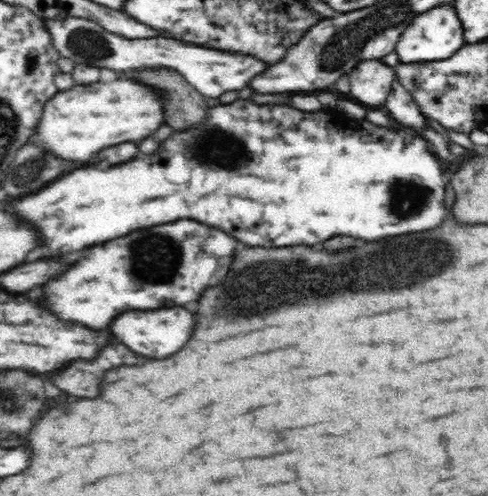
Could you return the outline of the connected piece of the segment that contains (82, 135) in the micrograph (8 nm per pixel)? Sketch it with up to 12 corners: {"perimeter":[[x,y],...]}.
{"perimeter":[[118,78],[46,102],[31,140],[64,160],[144,140],[162,93]]}

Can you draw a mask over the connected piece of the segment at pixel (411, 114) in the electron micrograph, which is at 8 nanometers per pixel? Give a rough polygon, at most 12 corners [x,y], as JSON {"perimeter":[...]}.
{"perimeter":[[392,82],[383,104],[395,124],[420,136],[434,124],[426,118],[412,95]]}

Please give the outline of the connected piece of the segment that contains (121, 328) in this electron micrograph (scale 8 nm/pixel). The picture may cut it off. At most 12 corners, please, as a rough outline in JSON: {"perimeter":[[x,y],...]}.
{"perimeter":[[182,306],[132,310],[110,324],[132,352],[168,358],[190,338]]}

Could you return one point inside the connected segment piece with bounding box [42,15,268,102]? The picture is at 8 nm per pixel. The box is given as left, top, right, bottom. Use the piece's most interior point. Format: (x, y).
(213, 72)

